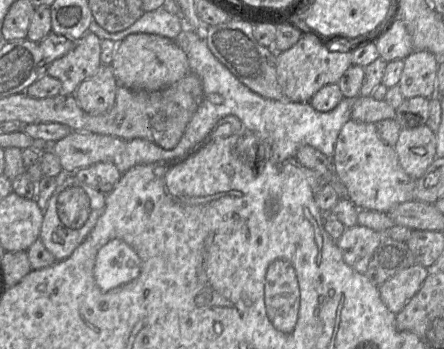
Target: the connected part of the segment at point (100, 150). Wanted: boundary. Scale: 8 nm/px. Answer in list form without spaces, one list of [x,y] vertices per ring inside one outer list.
[[[72,131],[64,138],[50,144],[50,149],[58,156],[63,172],[70,174],[98,162],[113,162],[115,155],[124,149],[125,142],[112,135]]]

